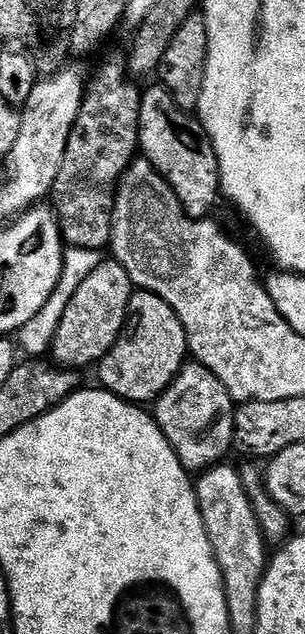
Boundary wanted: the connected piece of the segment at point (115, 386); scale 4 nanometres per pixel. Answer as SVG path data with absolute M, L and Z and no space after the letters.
M138 291L130 302L130 311L132 326L139 328L136 336L127 334L119 338L98 363L97 369L104 389L126 402L147 404L145 402L155 401L170 383L176 381L183 360L187 358L188 342L178 316L161 297Z

